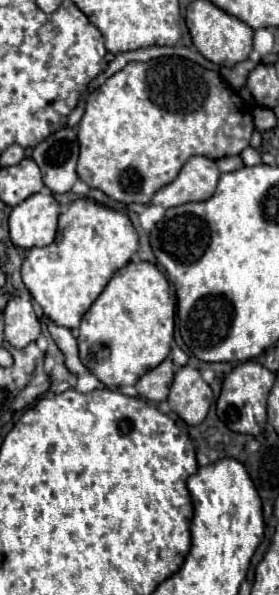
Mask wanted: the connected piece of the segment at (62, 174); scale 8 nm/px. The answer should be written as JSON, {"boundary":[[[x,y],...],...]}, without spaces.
{"boundary":[[[63,127],[53,133],[47,141],[33,149],[33,161],[43,173],[43,183],[51,193],[67,193],[77,181],[77,157],[79,143],[75,129]]]}

